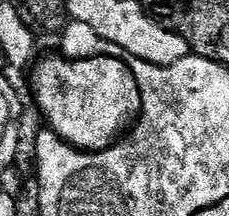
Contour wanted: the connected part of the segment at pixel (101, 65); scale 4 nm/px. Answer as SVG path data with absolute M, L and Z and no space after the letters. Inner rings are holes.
M53 53L31 68L32 95L47 126L57 137L81 151L104 151L140 118L140 90L124 59L109 55L66 59Z

